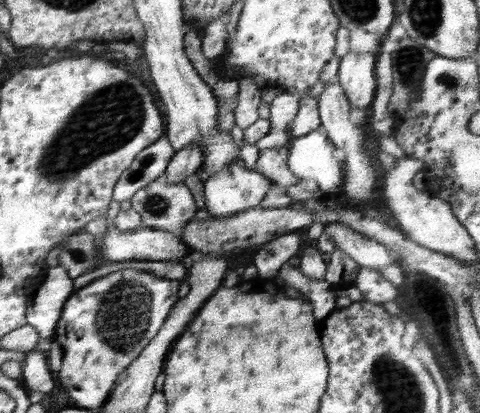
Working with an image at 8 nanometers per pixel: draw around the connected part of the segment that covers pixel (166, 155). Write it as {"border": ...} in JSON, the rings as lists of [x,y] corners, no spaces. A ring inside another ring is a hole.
{"border":[[[166,135],[145,149],[124,172],[115,189],[114,199],[119,203],[130,201],[144,187],[154,183],[167,173],[172,158],[177,151]]]}

